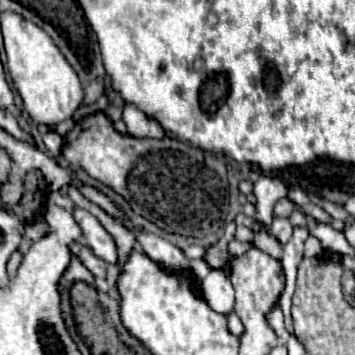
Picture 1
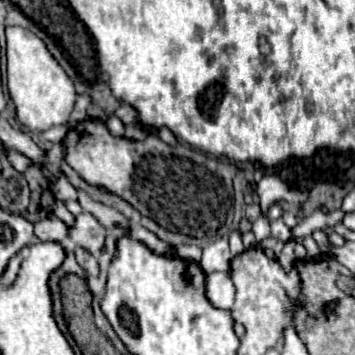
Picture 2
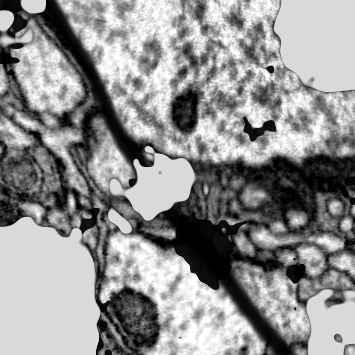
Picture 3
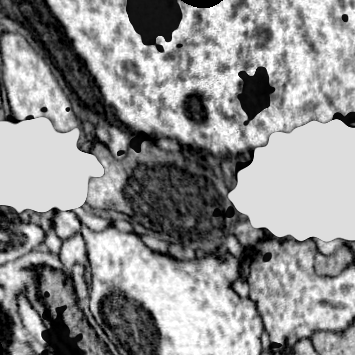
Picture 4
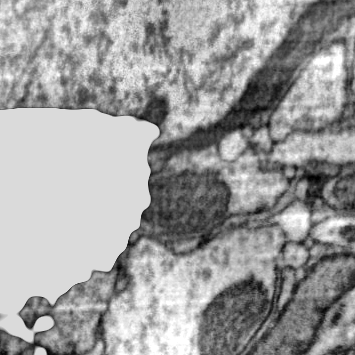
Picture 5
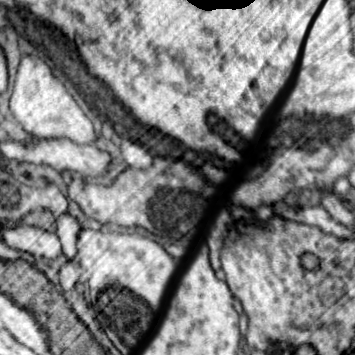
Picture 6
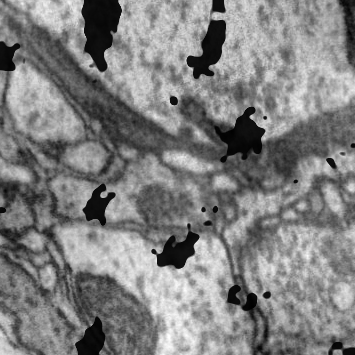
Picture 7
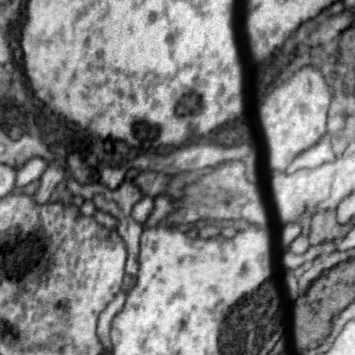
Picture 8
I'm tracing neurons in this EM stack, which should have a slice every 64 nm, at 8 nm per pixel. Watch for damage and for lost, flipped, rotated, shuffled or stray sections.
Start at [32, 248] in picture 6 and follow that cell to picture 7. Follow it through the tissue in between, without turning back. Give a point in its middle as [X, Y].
[34, 241]

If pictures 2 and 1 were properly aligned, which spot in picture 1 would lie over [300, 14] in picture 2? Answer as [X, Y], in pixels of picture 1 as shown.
[295, 22]

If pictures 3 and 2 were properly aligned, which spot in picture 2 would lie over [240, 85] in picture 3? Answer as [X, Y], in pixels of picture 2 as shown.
[255, 79]

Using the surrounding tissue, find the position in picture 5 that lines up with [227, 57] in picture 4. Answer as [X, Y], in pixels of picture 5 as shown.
[123, 57]

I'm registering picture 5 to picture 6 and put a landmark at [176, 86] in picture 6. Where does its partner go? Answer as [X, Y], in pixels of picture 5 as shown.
[192, 78]

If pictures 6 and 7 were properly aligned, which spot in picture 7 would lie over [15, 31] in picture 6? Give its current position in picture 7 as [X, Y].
[5, 25]

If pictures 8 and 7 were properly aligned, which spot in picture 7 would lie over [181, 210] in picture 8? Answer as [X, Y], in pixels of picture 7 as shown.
[189, 212]

